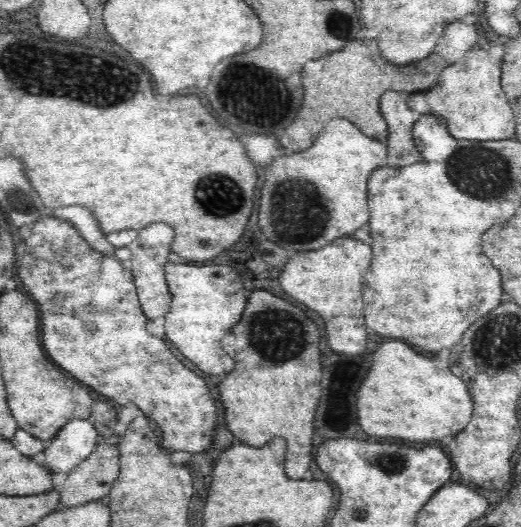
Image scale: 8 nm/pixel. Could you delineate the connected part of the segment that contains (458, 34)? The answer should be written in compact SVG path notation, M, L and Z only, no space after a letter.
M453 22L445 28L443 38L439 40L435 53L445 58L445 61L451 65L476 44L481 44L481 38L477 36L477 26L469 26L463 22Z

